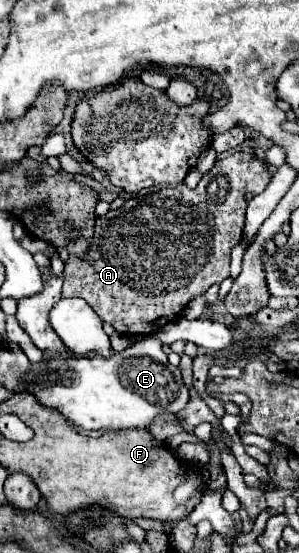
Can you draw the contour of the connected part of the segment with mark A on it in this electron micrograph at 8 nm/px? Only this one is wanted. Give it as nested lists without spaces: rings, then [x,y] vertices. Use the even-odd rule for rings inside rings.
[[[234,151],[218,159],[194,189],[182,183],[158,193],[132,197],[120,209],[96,217],[88,259],[82,261],[70,255],[64,267],[62,297],[84,299],[104,323],[110,323],[122,335],[156,333],[166,321],[176,319],[198,293],[208,291],[212,283],[222,283],[230,275],[230,249],[242,239],[246,193],[262,193],[270,177],[270,167],[256,155]]]

